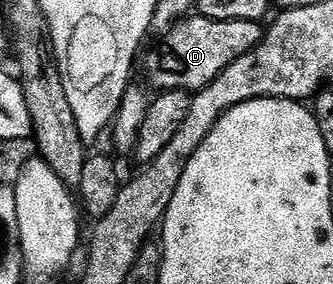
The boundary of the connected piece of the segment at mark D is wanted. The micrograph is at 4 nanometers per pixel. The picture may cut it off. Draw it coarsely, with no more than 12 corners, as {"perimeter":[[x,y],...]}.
{"perimeter":[[190,16],[149,62],[154,91],[196,92],[261,43],[261,22]]}

